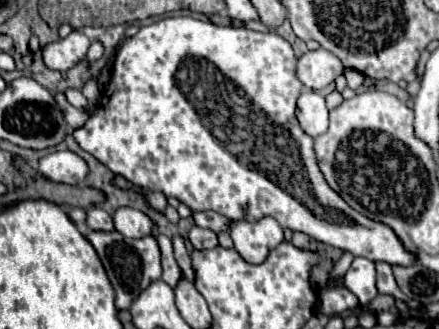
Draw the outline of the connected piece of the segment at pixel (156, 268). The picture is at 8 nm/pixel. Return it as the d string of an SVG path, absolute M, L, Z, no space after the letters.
M90 232L90 234L86 234L86 238L92 242L92 246L96 248L98 256L106 268L110 284L114 286L114 292L116 292L118 310L128 310L130 304L140 296L140 292L144 288L148 288L148 284L152 284L154 280L160 280L160 276L162 276L160 248L158 248L154 236L132 240L118 232Z

